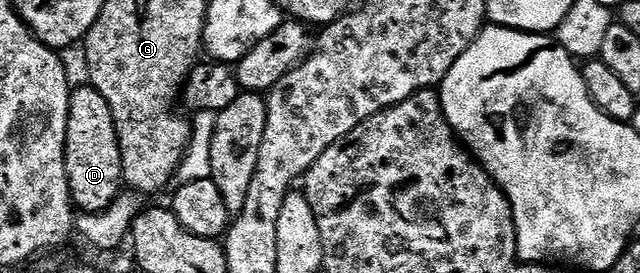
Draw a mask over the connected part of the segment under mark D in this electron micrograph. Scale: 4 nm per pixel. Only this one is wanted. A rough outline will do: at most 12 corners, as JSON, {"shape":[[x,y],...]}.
{"shape":[[85,86],[68,97],[72,203],[101,214],[122,192],[114,118]]}

